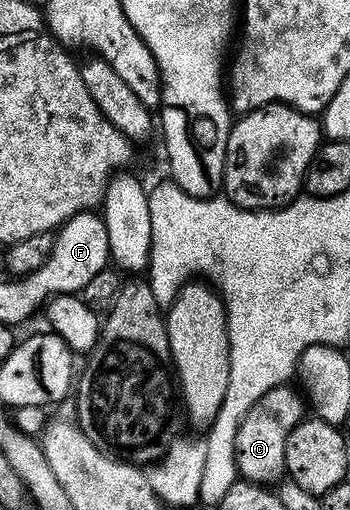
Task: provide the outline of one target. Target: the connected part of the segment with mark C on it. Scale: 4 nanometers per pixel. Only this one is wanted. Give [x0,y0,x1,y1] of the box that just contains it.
[235,384,305,487]

